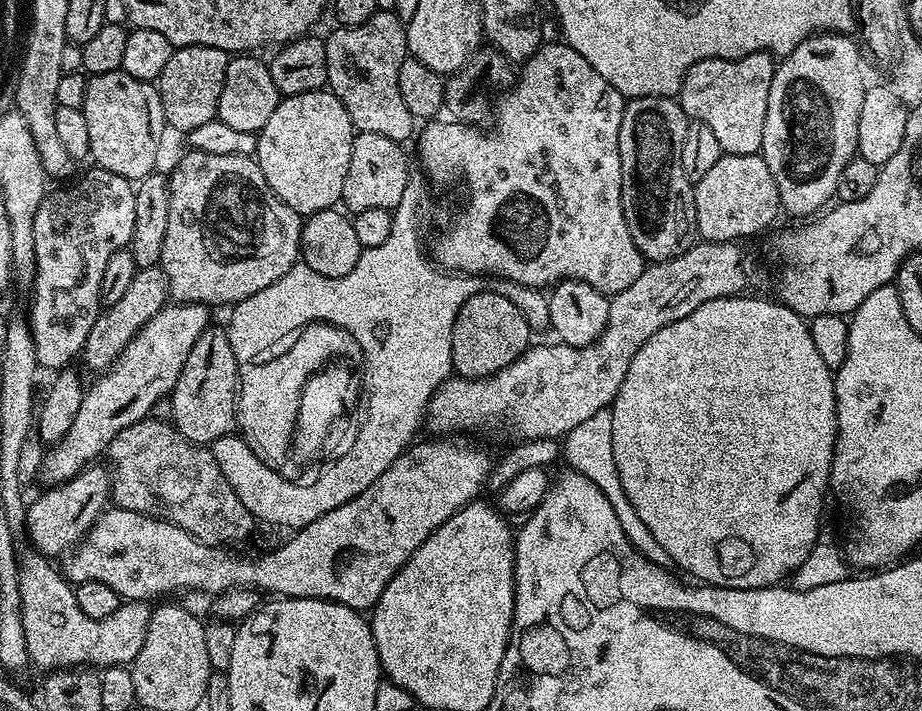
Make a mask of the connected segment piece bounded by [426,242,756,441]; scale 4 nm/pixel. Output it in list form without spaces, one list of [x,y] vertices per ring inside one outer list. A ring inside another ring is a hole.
[[[696,242],[674,258],[649,263],[632,285],[609,299],[610,314],[606,318],[604,332],[593,344],[585,348],[559,342],[540,344],[537,348],[536,345],[529,346],[510,366],[506,366],[506,370],[484,380],[467,380],[461,376],[445,380],[428,404],[426,428],[432,434],[505,432],[508,436],[516,436],[512,438],[517,441],[556,440],[567,436],[574,426],[586,422],[586,418],[594,418],[594,414],[605,411],[611,405],[626,378],[626,370],[630,370],[630,362],[634,362],[634,354],[638,354],[638,350],[642,350],[642,346],[646,346],[646,342],[658,334],[662,326],[670,326],[670,322],[678,322],[678,318],[686,318],[686,314],[698,310],[698,306],[714,298],[739,296],[747,289],[744,287],[755,274],[756,268],[744,257],[740,248],[743,247],[736,242]]]

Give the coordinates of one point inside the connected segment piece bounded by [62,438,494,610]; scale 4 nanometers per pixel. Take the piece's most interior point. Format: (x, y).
(348, 556)

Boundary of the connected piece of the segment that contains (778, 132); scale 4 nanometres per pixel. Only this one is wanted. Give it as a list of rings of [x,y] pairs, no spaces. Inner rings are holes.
[[[848,34],[808,36],[777,63],[776,73],[770,82],[770,102],[766,102],[766,127],[762,129],[759,155],[764,157],[766,166],[770,166],[774,186],[778,186],[781,209],[792,216],[815,217],[829,203],[827,200],[835,197],[838,174],[842,174],[842,170],[846,170],[846,162],[857,155],[858,114],[862,114],[866,79],[864,68],[860,65],[860,52],[852,38]]]

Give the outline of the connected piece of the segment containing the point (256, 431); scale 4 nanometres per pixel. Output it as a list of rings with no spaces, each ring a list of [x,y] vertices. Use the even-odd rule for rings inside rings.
[[[290,330],[278,342],[268,344],[262,354],[258,354],[239,369],[238,372],[238,395],[236,397],[236,419],[238,421],[238,432],[243,440],[254,450],[254,454],[262,461],[267,468],[277,472],[278,456],[284,454],[292,426],[294,426],[294,416],[298,410],[302,410],[302,398],[306,396],[306,388],[312,382],[312,374],[320,374],[316,366],[312,366],[310,350],[312,344],[304,344],[304,331]]]

